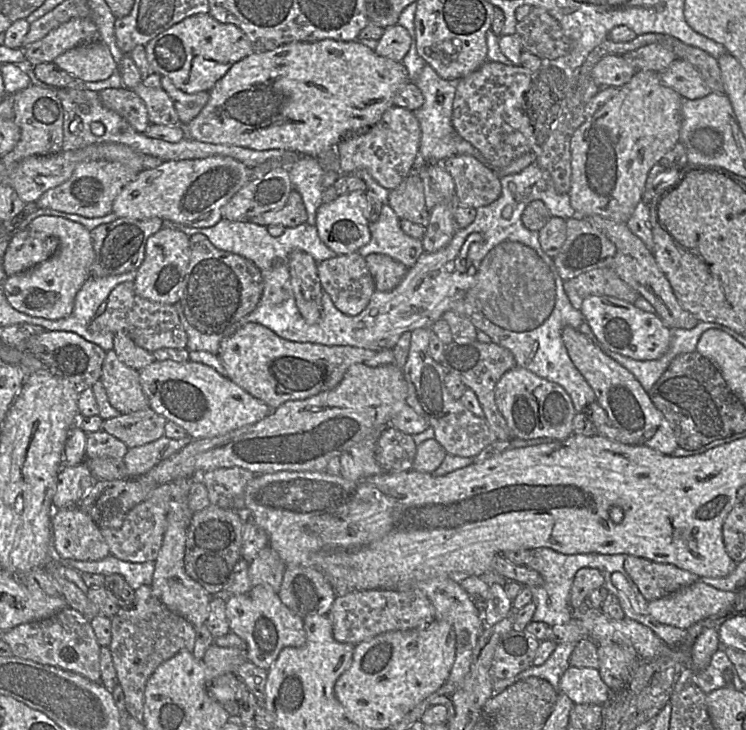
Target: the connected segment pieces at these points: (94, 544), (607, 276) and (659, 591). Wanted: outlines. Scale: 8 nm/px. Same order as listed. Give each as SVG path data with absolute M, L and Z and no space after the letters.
M76 505L54 510L53 554L60 560L98 561L110 555L100 528Z
M597 268L563 283L572 306L581 310L583 300L590 295L611 296L634 303L641 295L624 282L611 268Z
M627 555L624 568L648 602L663 598L699 581L700 577L672 564Z

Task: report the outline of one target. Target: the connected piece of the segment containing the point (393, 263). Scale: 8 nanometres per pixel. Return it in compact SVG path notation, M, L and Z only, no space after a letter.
M371 254L365 257L375 289L387 292L397 287L409 270L405 265L384 254Z

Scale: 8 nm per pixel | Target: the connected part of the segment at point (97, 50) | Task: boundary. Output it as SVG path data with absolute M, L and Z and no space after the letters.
M101 40L76 46L59 55L53 63L81 82L105 80L119 70L109 47Z

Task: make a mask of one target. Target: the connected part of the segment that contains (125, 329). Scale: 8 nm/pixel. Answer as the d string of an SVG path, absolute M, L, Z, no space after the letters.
M129 281L122 282L113 288L106 300L105 312L91 321L90 330L123 333L135 344L151 353L159 349L187 347L187 334L175 306L140 297L135 292L135 284Z

